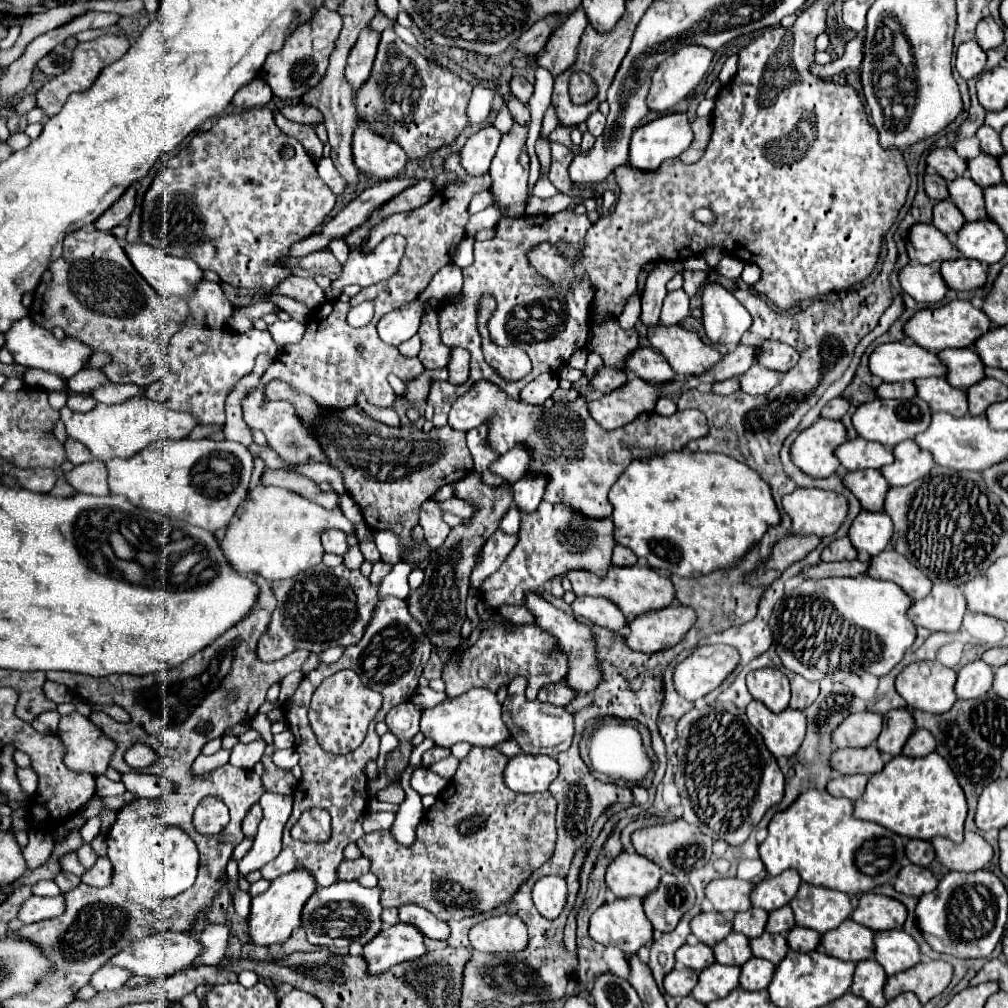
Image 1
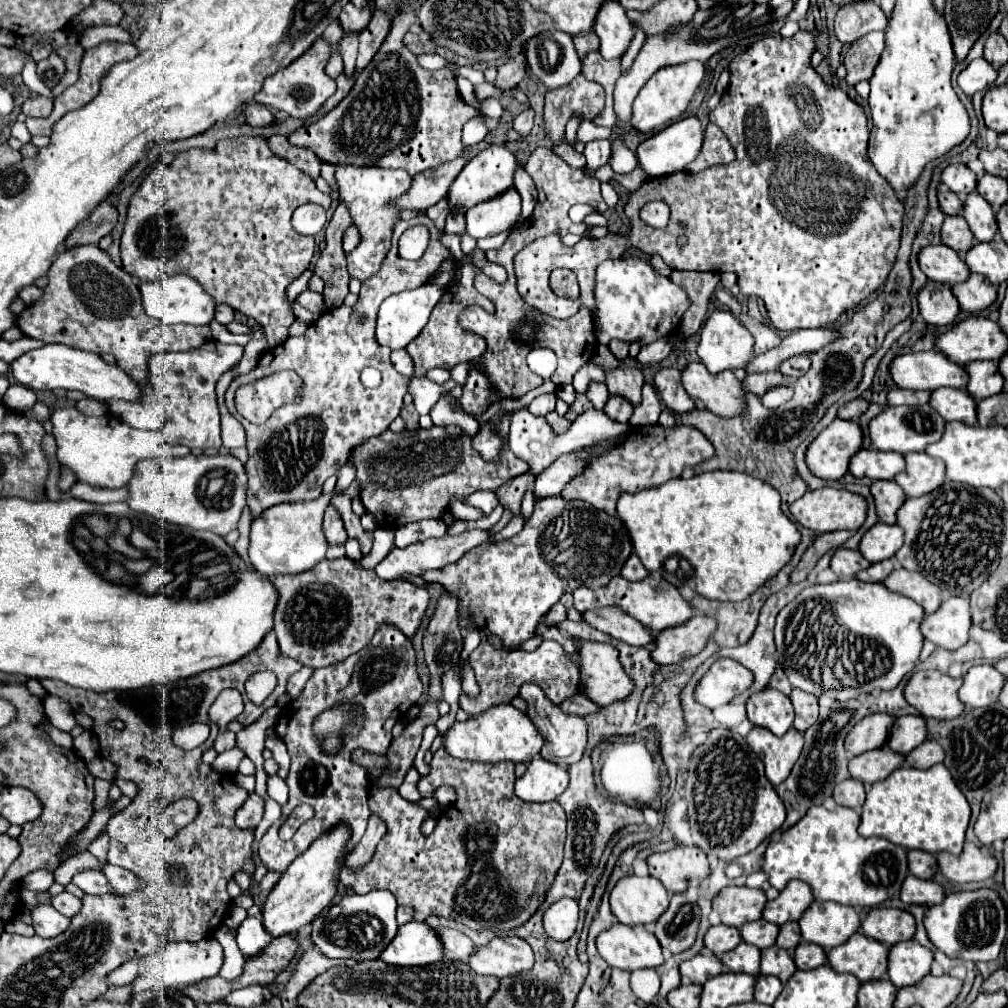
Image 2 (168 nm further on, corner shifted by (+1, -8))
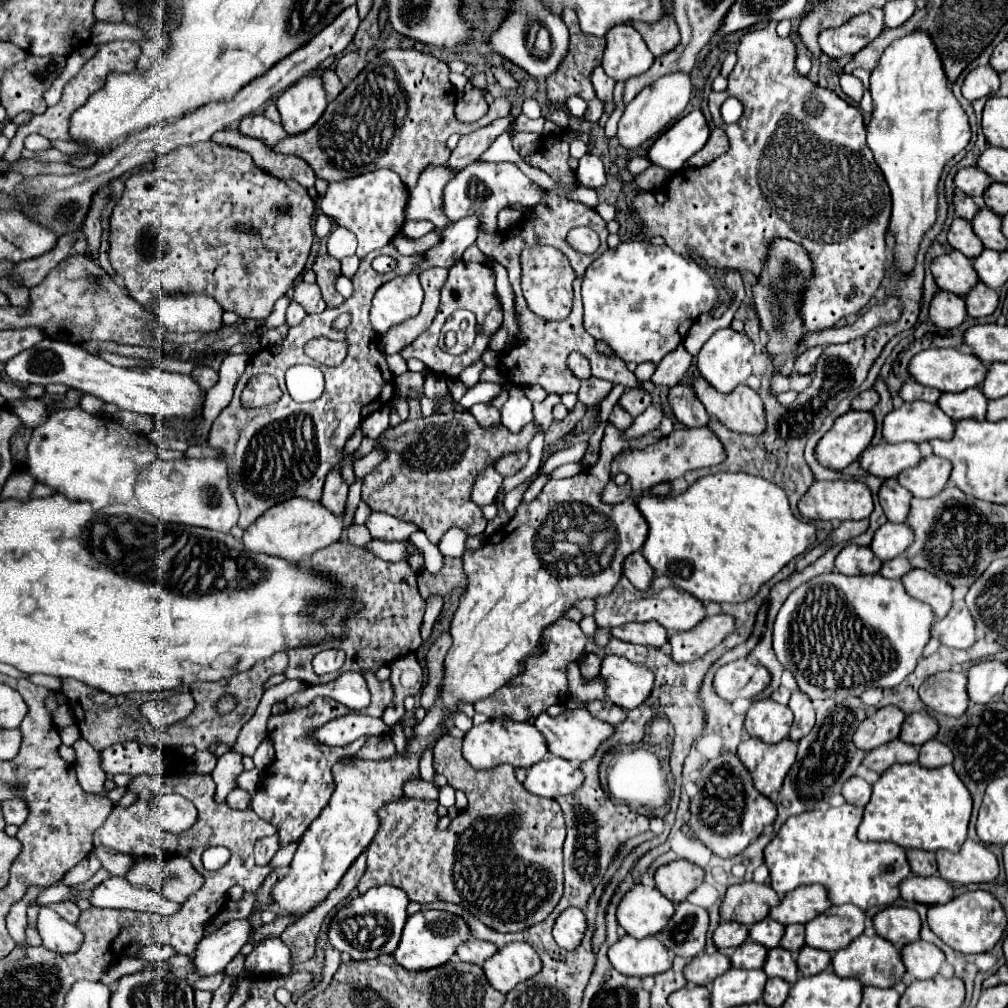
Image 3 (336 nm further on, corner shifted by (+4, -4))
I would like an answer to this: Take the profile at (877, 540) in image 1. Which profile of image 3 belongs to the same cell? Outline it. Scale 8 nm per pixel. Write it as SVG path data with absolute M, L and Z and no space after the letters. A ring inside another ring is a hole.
M886 522L876 530L870 548L884 562L900 556L908 548L908 544L912 544L912 530L908 528L908 524Z

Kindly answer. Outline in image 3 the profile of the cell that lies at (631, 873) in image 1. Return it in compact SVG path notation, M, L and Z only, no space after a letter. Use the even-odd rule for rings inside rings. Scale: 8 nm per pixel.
M636 884L628 890L616 910L618 924L634 938L658 934L668 924L674 912L674 904L652 886Z

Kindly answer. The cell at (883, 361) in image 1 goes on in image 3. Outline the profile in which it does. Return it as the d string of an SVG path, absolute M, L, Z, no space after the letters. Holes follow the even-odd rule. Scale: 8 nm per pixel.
M928 348L928 350L918 352L910 360L908 372L922 386L930 386L940 392L962 392L966 388L978 386L984 380L986 366L976 356L968 352L958 352L956 348Z

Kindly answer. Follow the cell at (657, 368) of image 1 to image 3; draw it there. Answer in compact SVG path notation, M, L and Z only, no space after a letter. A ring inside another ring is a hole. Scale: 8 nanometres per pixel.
M676 384L668 390L668 404L670 404L674 416L684 426L690 426L690 428L706 426L710 420L702 402L696 398L694 390L686 384Z

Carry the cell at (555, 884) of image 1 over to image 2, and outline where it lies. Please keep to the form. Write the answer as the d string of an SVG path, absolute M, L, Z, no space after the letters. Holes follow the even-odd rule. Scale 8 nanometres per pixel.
M563 898L559 902L555 902L543 916L545 922L545 932L559 942L565 942L573 936L575 926L577 926L577 918L579 918L579 910L577 910L577 902L571 898Z

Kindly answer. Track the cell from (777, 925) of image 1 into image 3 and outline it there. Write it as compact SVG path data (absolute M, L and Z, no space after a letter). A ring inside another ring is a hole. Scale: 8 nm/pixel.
M790 924L786 926L786 932L780 940L780 946L796 954L804 946L804 926L802 924Z

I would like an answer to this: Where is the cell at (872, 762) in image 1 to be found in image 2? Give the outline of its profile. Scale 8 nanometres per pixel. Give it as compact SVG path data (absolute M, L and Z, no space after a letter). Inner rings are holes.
M881 746L877 750L859 754L849 760L849 772L855 780L863 784L873 784L885 780L893 770L903 764L905 756L899 752L891 752L891 748Z

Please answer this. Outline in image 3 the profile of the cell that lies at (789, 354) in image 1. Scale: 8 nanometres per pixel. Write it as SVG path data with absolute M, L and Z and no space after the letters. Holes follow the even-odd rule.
M820 346L808 348L806 352L802 352L802 354L796 358L796 362L794 362L794 370L796 370L798 374L810 374L812 368L816 366L816 360L820 358L820 352L822 352Z

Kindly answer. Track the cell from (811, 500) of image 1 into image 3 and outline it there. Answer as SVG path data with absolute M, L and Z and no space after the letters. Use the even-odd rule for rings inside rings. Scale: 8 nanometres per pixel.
M816 480L798 502L800 514L810 520L862 520L872 508L870 488L854 480Z

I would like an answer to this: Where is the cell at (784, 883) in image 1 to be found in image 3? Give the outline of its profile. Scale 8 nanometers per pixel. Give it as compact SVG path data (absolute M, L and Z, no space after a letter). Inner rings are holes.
M820 884L812 886L798 886L796 890L788 892L784 900L770 910L770 918L788 926L788 924L806 924L820 912L830 906L828 894Z

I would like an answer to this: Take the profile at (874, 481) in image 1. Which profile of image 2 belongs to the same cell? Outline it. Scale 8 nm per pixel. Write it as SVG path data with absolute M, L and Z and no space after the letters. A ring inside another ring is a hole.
M895 480L873 482L871 484L871 494L875 498L879 520L885 522L885 524L895 524L897 522L897 510L907 500L907 496L899 488L899 484Z

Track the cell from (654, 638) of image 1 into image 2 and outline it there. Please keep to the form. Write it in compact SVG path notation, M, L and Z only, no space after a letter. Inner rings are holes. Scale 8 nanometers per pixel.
M693 616L689 622L677 628L669 628L655 636L655 650L651 658L657 664L677 664L685 658L697 656L705 646L711 634L717 628L717 620L709 616Z

